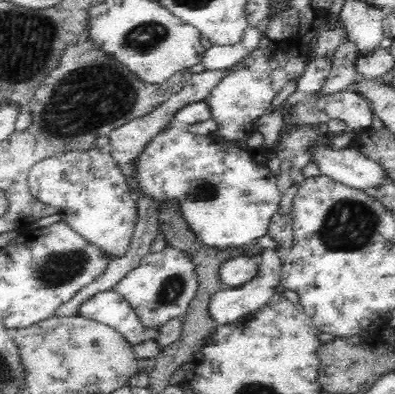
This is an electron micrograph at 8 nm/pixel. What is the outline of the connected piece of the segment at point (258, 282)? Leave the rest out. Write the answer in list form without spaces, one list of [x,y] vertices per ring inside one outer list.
[[[270,248],[263,249],[263,252],[259,254],[258,258],[259,271],[252,280],[241,284],[239,287],[224,287],[212,295],[208,306],[208,313],[212,315],[212,318],[219,325],[230,324],[236,319],[240,319],[248,313],[258,310],[264,304],[268,304],[268,300],[276,294],[274,290],[280,284],[284,261],[278,257],[278,251]]]

